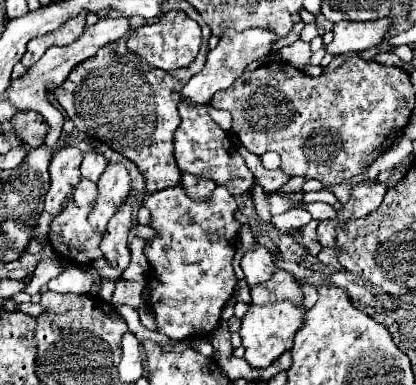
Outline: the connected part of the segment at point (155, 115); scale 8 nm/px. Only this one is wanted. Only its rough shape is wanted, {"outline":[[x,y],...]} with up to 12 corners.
{"outline":[[125,35],[51,91],[75,127],[131,159],[147,191],[179,185],[181,69]]}

